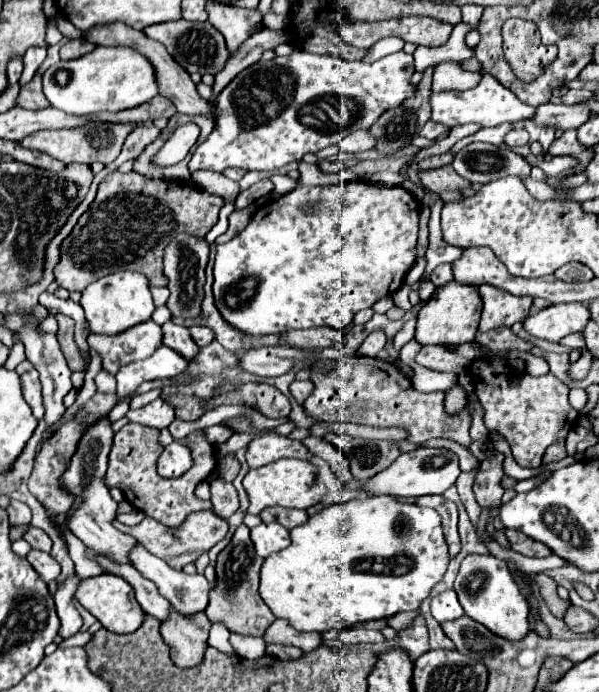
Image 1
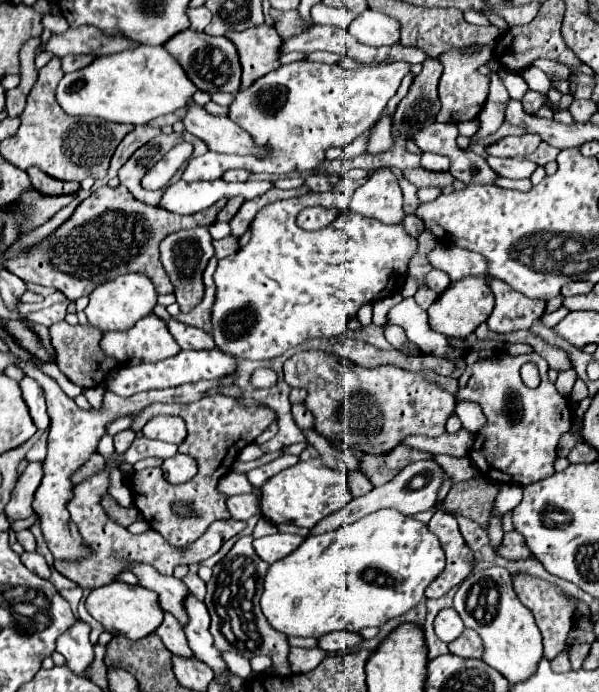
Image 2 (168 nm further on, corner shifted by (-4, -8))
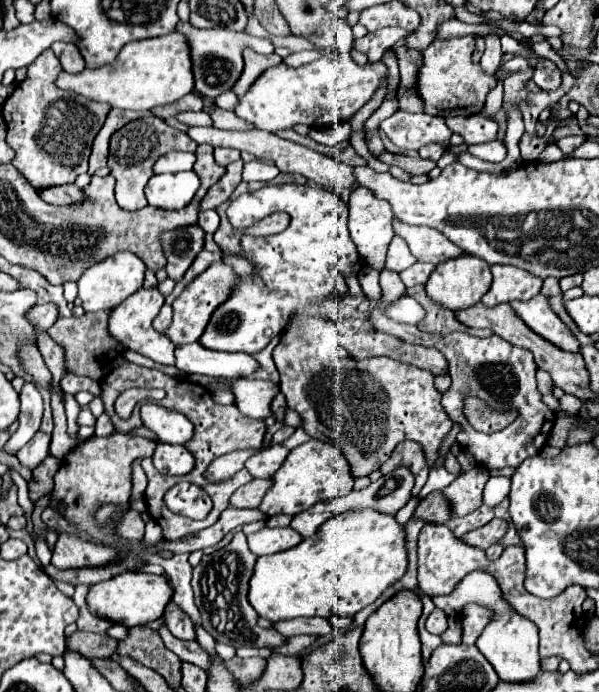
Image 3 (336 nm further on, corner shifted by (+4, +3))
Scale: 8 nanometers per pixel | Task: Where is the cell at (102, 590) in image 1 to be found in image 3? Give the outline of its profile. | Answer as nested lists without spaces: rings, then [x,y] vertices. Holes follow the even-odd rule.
[[[123,572],[111,580],[99,582],[89,588],[87,606],[95,616],[107,618],[115,624],[125,624],[127,628],[153,622],[163,616],[163,608],[171,602],[173,586],[165,576],[145,574],[145,572]]]

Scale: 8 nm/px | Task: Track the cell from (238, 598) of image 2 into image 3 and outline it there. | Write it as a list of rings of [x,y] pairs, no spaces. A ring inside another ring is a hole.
[[[237,532],[225,548],[203,556],[201,562],[193,568],[193,592],[195,592],[195,604],[203,616],[203,628],[215,638],[215,642],[231,644],[233,648],[239,646],[255,646],[255,648],[277,648],[287,642],[285,636],[281,636],[275,630],[263,630],[257,626],[257,612],[251,608],[247,600],[249,590],[249,578],[253,576],[255,556],[247,548],[247,538],[243,532]]]

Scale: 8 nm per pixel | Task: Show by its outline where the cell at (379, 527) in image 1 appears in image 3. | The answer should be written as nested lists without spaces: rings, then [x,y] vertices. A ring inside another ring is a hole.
[[[357,510],[339,514],[327,520],[313,538],[305,538],[299,546],[257,558],[255,572],[249,582],[249,604],[255,612],[271,622],[299,618],[299,616],[353,616],[367,604],[375,602],[381,592],[393,586],[407,568],[405,528],[395,522],[391,514],[379,514],[375,510]]]

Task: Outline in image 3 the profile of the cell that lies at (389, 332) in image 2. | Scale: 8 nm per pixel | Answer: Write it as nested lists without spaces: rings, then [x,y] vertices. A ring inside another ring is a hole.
[[[383,270],[379,273],[379,283],[382,289],[381,302],[371,310],[369,320],[377,330],[383,330],[387,334],[393,334],[409,344],[421,344],[421,346],[431,346],[443,352],[443,356],[449,362],[449,374],[451,374],[451,388],[443,394],[443,408],[449,416],[449,420],[457,422],[461,426],[457,440],[465,452],[473,452],[475,460],[479,466],[487,470],[499,470],[505,466],[517,468],[525,458],[535,456],[541,452],[541,448],[547,444],[547,438],[553,430],[555,424],[555,414],[553,410],[541,400],[541,392],[537,390],[537,366],[533,360],[533,354],[529,350],[517,348],[509,344],[507,340],[499,336],[489,336],[489,338],[475,338],[463,332],[449,332],[449,334],[427,334],[419,332],[417,326],[413,324],[401,324],[391,320],[385,314],[385,308],[393,304],[405,291],[405,286],[399,280],[397,272]],[[463,396],[477,396],[485,400],[491,408],[497,410],[509,410],[517,408],[521,414],[519,418],[509,424],[505,430],[495,432],[495,434],[481,434],[473,430],[473,426],[467,422],[465,416],[461,416],[461,398]]]

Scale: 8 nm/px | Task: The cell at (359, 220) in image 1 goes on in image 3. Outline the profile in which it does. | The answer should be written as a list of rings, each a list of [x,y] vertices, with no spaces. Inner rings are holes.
[[[297,184],[263,186],[233,200],[227,208],[227,218],[235,230],[245,230],[273,212],[287,212],[291,216],[289,226],[277,236],[257,238],[245,234],[241,238],[243,254],[255,272],[249,278],[239,278],[231,298],[213,312],[209,326],[199,338],[201,346],[221,352],[261,352],[279,336],[293,312],[305,308],[311,298],[331,296],[337,272],[347,276],[363,268],[361,256],[349,236],[347,204],[337,194]]]

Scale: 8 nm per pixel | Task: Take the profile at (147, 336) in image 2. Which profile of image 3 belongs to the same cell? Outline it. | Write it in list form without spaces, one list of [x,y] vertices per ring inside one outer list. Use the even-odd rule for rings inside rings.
[[[139,288],[139,292],[135,292],[135,296],[123,300],[123,304],[119,304],[119,308],[111,310],[111,318],[109,318],[109,332],[111,336],[115,336],[117,342],[121,342],[127,350],[139,352],[147,358],[151,358],[157,364],[165,364],[165,366],[173,366],[175,364],[175,356],[173,356],[173,344],[167,336],[155,332],[155,328],[151,326],[151,320],[159,314],[159,308],[163,306],[163,294],[159,292],[159,288]]]

